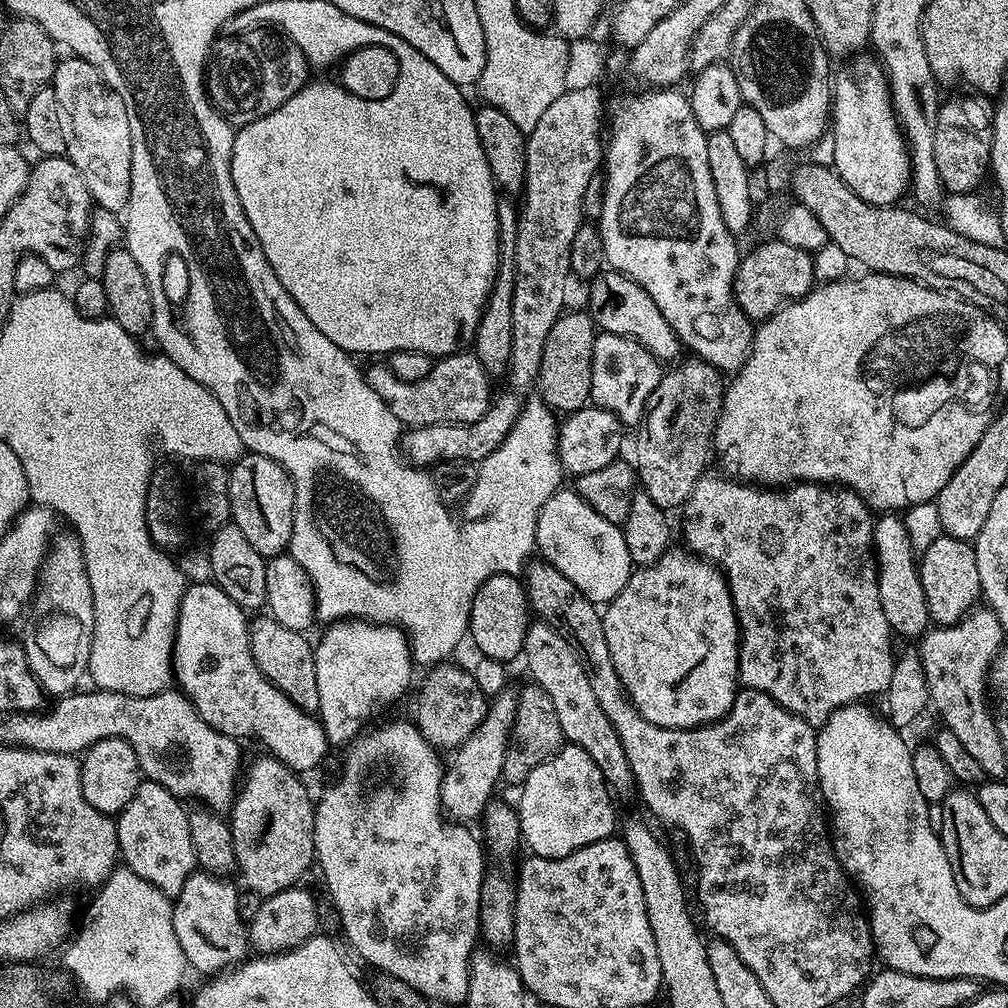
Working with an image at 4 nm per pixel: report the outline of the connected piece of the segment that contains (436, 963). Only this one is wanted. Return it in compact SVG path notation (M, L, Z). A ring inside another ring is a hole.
M396 720L396 721L394 721L394 722L393 722L393 724L384 724L384 725L382 725L382 726L381 726L381 728L376 728L376 729L375 729L375 728L376 728L376 727L373 727L373 728L372 728L372 729L371 729L371 730L368 730L368 731L365 731L365 732L364 732L364 733L363 733L363 735L361 735L361 736L360 736L360 737L359 737L359 739L357 739L357 740L356 740L356 741L355 741L355 743L353 743L353 744L352 744L352 745L351 745L351 747L349 747L349 748L348 748L348 749L347 749L347 752L348 752L348 751L349 751L349 752L348 752L348 757L346 757L346 758L345 758L345 760L344 760L344 773L342 773L342 774L341 774L341 776L340 776L340 781L338 781L338 782L337 782L337 784L332 784L332 785L330 785L330 786L329 786L329 788L328 788L328 789L326 789L326 790L325 790L325 792L324 792L324 793L322 793L322 794L321 794L321 796L320 796L320 800L319 800L319 796L318 796L318 799L317 799L317 800L316 800L316 801L315 801L315 804L314 804L314 807L315 807L315 810L316 810L316 813L315 813L315 814L314 814L314 846L315 846L315 847L316 847L316 860L317 860L317 861L318 861L318 868L319 868L319 864L320 864L320 868L321 868L321 870L322 870L322 871L324 871L324 880L325 880L325 882L326 882L326 883L328 883L328 892L329 892L329 894L330 894L330 895L332 895L332 904L333 904L333 906L334 906L334 907L336 907L336 912L337 912L337 914L338 914L338 915L340 915L340 924L341 924L341 926L342 926L342 927L344 927L344 932L345 932L345 934L346 934L346 935L348 935L348 940L349 940L349 942L350 942L350 943L352 943L352 948L353 948L353 950L354 950L354 951L356 951L356 952L357 952L357 954L358 954L358 955L360 955L360 956L361 956L361 958L362 958L362 959L364 959L364 960L365 960L365 962L366 962L366 963L368 963L368 964L373 964L373 966L374 966L374 967L376 967L376 968L378 968L378 969L376 969L376 970L379 970L379 971L380 971L380 972L381 972L381 973L384 973L384 974L386 974L386 975L392 975L392 976L393 976L393 977L394 977L394 978L400 978L400 979L401 979L401 980L402 980L402 982L406 982L406 984L407 984L407 985L409 985L409 986L412 986L412 987L413 987L413 988L414 988L414 990L418 990L418 991L419 991L419 992L420 992L420 993L422 993L422 994L423 994L423 996L424 996L424 997L425 997L425 998L426 998L426 999L428 999L428 1000L431 1000L431 1001L432 1001L432 1003L433 1003L433 1005L436 1005L436 1006L440 1006L440 1004L456 1004L456 1006L460 1006L460 1005L463 1005L463 1002L464 1002L464 999L466 999L466 998L467 998L467 997L468 997L468 987L469 987L469 986L470 986L470 966L471 966L471 965L472 965L472 953L473 953L473 952L475 952L475 951L477 951L477 948L478 948L478 937L479 937L479 936L480 936L480 935L481 935L481 933L480 933L480 887L481 887L481 886L482 886L482 885L483 885L483 884L484 884L484 878L485 878L485 875L486 875L486 869L484 869L484 856L485 856L485 857L486 857L486 852L485 852L485 849L484 849L484 848L483 848L483 847L482 847L482 844L481 844L481 841L480 841L480 840L479 840L479 839L478 839L478 836L477 836L477 840L478 840L478 841L476 841L476 836L475 836L475 834L474 834L474 833L472 833L472 832L471 832L471 830L470 830L470 829L468 829L468 828L471 828L471 827L469 827L469 825L468 825L468 824L467 824L467 823L464 823L464 822L453 822L453 821L452 821L452 820L451 820L451 819L448 819L448 818L446 818L446 816L445 816L445 813L444 813L444 812L443 812L443 811L442 811L442 809L441 809L441 806L440 806L440 787L441 787L441 786L442 786L442 782L443 782L443 781L444 781L444 769L445 769L445 767L446 767L446 764L445 764L445 761L444 761L444 760L443 760L443 759L442 759L442 760L441 760L441 761L440 761L440 756L441 756L441 753L440 753L440 752L439 752L439 751L437 751L437 749L434 749L434 748L432 748L432 747L431 747L431 746L430 746L430 742L426 742L426 738L422 738L422 734L421 734L421 733L420 733L420 732L419 732L419 730L417 730L417 728L416 728L416 725L415 725L415 723L412 723L412 722L409 722L409 721L408 721L408 724L407 724L407 722L406 722L406 721L404 721L404 720ZM372 764L392 764L392 780L393 780L393 784L380 784L380 785L378 785L378 786L377 786L377 788L376 788L376 789L374 789L374 790L373 790L373 792L364 792L364 775L366 775L366 774L367 774L367 772L368 772L368 771L370 771L370 770L371 770L371 768L372 768Z

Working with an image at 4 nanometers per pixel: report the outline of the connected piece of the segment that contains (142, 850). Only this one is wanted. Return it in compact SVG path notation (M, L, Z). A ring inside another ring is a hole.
M145 779L115 817L120 856L127 868L144 878L161 894L174 898L186 886L186 878L197 871L194 842L190 842L189 809L169 788Z

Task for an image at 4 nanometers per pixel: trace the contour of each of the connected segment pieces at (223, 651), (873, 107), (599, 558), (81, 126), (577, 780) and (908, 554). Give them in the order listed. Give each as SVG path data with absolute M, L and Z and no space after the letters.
M215 582L207 583L189 583L178 610L172 670L179 691L214 730L227 736L253 736L261 740L271 755L297 774L318 767L330 751L324 727L313 713L304 712L290 702L258 670L245 629L240 629L242 609Z
M857 54L847 61L848 64L840 73L834 76L834 99L830 105L830 133L834 138L834 171L842 178L842 182L846 182L846 186L850 186L850 190L854 190L854 194L858 194L858 198L862 198L871 204L879 204L881 206L892 206L900 200L910 188L912 179L912 157L908 154L908 142L901 129L900 122L896 118L896 111L892 109L892 95L888 89L888 77L884 74L884 69L877 57L872 54Z
M559 488L555 494L543 503L542 510L536 519L536 548L539 555L554 565L558 571L570 582L574 582L589 601L595 604L606 604L614 599L622 589L634 571L634 565L630 558L630 552L626 547L623 529L600 514L590 506L575 489Z
M73 55L67 59L57 63L51 83L58 94L67 158L78 174L82 174L82 182L86 182L90 190L93 205L104 212L119 213L128 207L132 177L130 114L126 114L126 102L118 98L90 62Z
M568 744L561 747L560 751L546 764L539 764L535 770L524 780L520 792L520 804L518 803L518 815L520 817L520 834L523 843L528 844L528 852L542 858L562 858L569 856L575 849L582 846L590 846L599 840L607 840L617 831L616 812L612 809L613 793L608 783L602 778L602 770L594 766L594 758L586 754L576 744Z
M896 514L881 515L872 526L872 543L879 574L879 598L887 624L899 637L921 637L930 624L928 607L919 576L918 556L912 547L910 534L903 519Z

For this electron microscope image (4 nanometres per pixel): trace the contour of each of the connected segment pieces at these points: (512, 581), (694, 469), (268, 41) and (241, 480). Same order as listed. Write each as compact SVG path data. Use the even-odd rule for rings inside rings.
M494 574L482 582L482 586L474 594L474 602L470 606L467 635L472 636L481 657L489 660L509 662L521 655L524 650L526 630L530 623L530 605L528 593L520 576L510 574Z
M699 358L681 359L673 363L672 368L661 375L658 386L654 386L654 394L650 394L648 403L644 405L644 418L639 425L640 433L636 436L636 460L634 467L638 477L639 487L659 508L665 510L679 509L694 490L694 486L705 475L708 464L708 455L714 452L712 435L716 433L716 423L722 410L724 401L724 389L726 387L725 377L719 368Z
M248 31L225 35L214 45L214 64L216 60L216 68L228 92L213 91L210 99L236 126L270 115L278 110L278 106L290 102L290 98L301 92L310 80L308 59L298 45L287 38L281 39L279 35L267 36L264 32Z
M245 454L231 465L228 494L232 507L231 523L246 534L250 546L265 558L281 555L290 542L294 514L294 486L288 471L265 456Z

